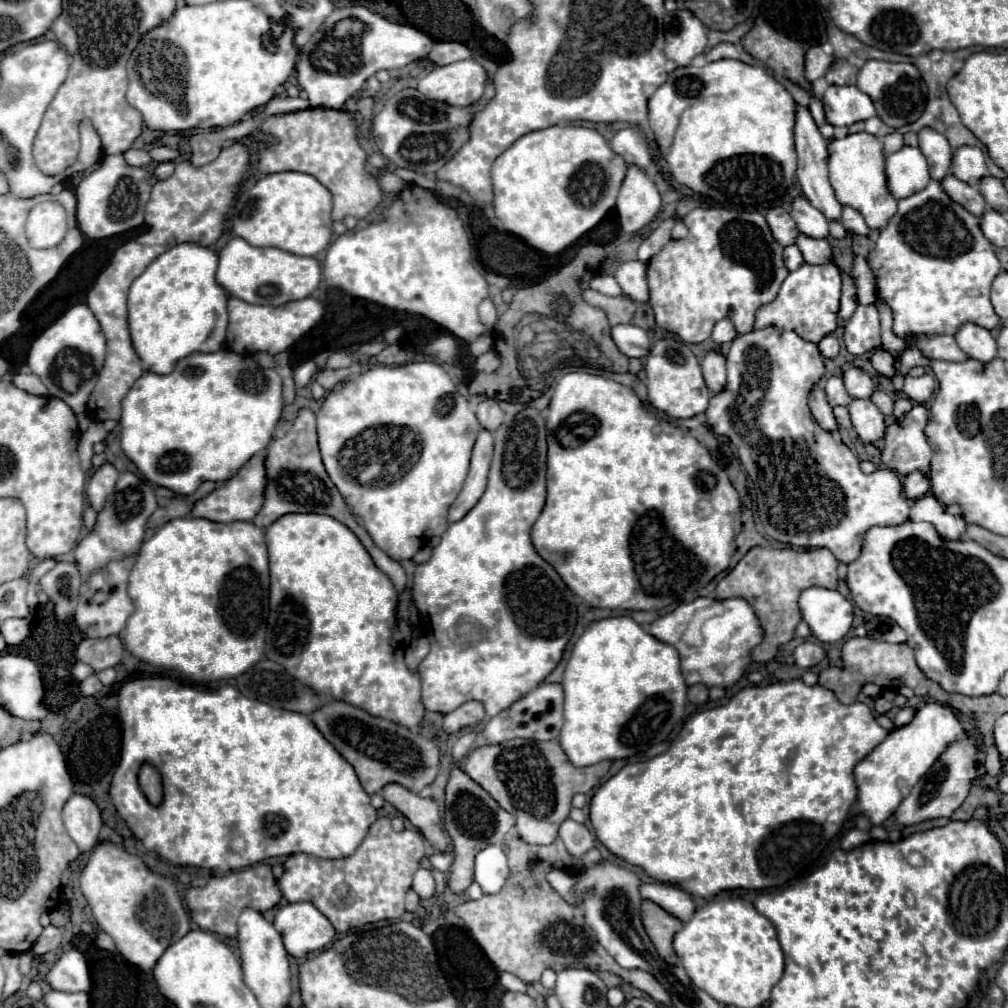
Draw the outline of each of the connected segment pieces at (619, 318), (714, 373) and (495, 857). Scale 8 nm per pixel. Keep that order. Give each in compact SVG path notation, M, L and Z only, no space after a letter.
M584 290L584 300L592 306L598 306L606 312L608 320L612 326L616 324L628 324L634 316L634 302L628 298L628 296L616 296L616 298L610 298L610 296L604 296L596 290Z
M708 352L706 358L700 362L706 386L712 394L720 394L726 386L726 358L720 352Z
M490 846L476 856L476 882L484 894L496 894L508 878L508 860L500 846Z

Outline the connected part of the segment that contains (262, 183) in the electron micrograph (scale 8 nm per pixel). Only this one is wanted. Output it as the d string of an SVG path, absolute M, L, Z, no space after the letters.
M276 172L256 180L234 204L232 230L252 246L274 246L298 256L324 252L332 238L332 196L314 176L302 172Z

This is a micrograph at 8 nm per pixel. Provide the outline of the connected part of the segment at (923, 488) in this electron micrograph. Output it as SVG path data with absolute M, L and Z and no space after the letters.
M916 470L916 472L912 472L912 474L908 474L904 478L904 494L906 494L906 498L918 500L924 494L928 494L928 490L930 490L930 480L928 480L926 474L920 474Z

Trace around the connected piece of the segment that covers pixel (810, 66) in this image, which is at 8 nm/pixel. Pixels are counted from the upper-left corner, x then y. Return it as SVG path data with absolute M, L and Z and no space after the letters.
M820 46L810 48L810 50L806 52L806 78L808 78L810 82L822 78L834 62L836 62L836 58L824 54Z

